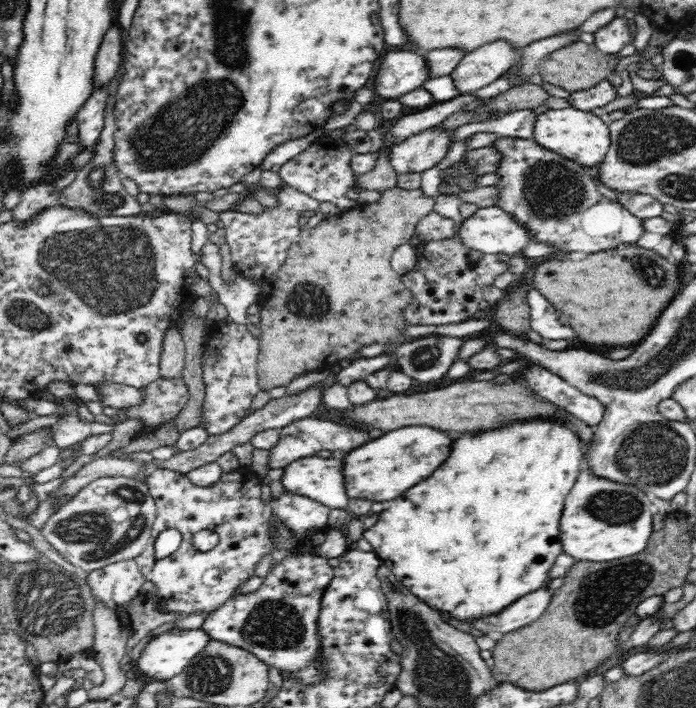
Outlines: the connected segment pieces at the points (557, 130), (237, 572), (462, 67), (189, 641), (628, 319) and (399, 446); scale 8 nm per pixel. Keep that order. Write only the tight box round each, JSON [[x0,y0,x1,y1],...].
[[533,107,611,167],[135,468,330,615],[449,40,520,95],[136,629,209,682],[533,243,680,344],[342,428,450,504]]

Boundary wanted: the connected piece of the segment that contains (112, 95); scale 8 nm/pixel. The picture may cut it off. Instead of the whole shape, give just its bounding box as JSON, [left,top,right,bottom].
[60,56,144,217]

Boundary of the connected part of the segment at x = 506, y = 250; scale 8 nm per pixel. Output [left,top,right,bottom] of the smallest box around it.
[457,205,530,256]

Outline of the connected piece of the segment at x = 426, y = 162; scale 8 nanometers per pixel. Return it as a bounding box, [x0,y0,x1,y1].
[389,128,448,174]

